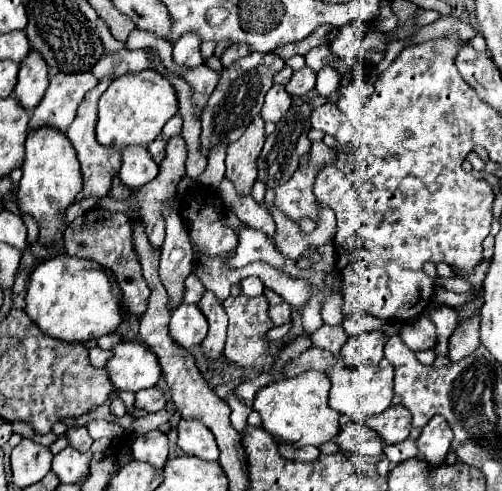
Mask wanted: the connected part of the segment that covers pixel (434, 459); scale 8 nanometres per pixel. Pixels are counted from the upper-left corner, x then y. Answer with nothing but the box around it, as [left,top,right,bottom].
[415,416,453,468]

